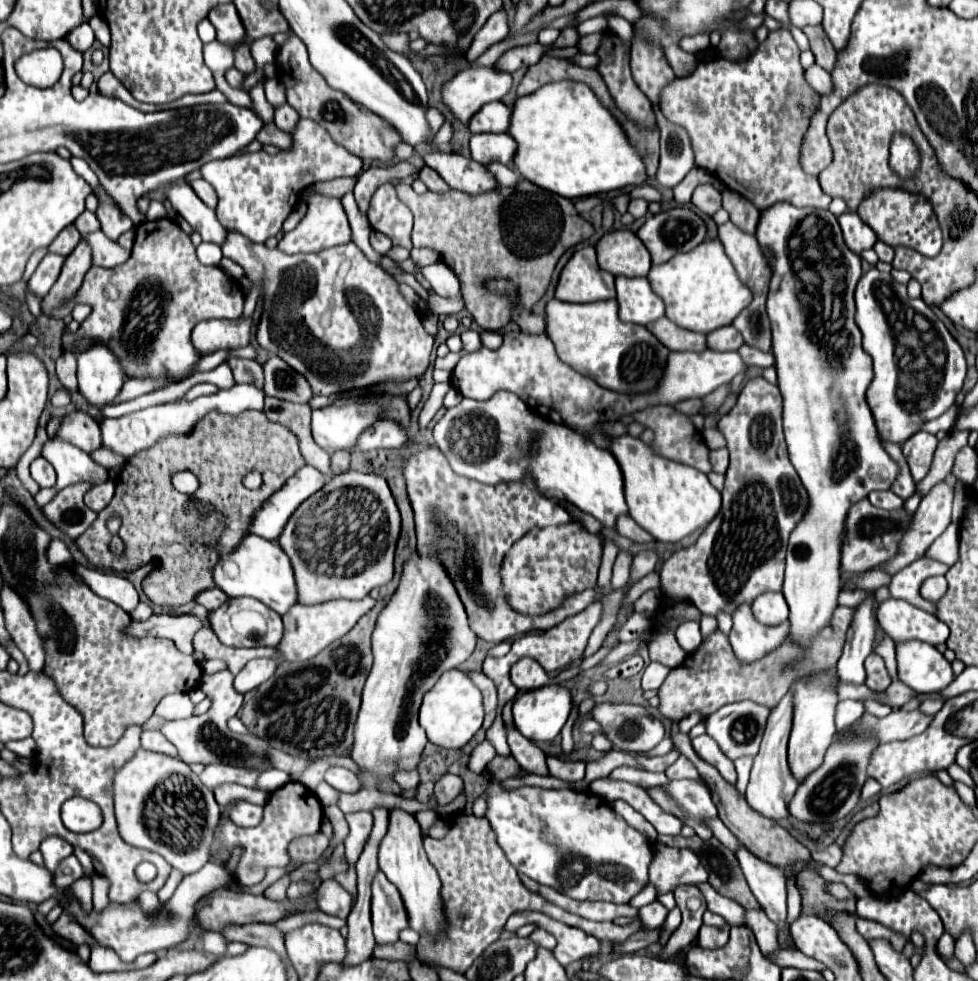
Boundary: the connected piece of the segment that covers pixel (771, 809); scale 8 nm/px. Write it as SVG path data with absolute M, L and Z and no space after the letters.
M788 691L780 703L770 711L768 725L764 731L764 739L760 745L760 753L754 757L754 765L750 771L750 783L746 789L746 801L752 809L756 809L764 817L772 817L778 821L780 817L788 817L788 803L794 797L798 789L798 781L792 777L786 761L786 743L790 735L790 725L792 725L792 693Z

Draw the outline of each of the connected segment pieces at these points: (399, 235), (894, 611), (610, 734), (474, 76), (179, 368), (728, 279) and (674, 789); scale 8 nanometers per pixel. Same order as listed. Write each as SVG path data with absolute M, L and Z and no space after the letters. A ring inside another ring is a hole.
M392 183L380 185L372 195L368 207L368 221L372 229L388 235L392 239L392 245L412 249L412 213L398 199Z
M890 597L882 601L878 607L878 623L896 643L918 639L938 645L948 639L948 627L938 617L902 599Z
M600 703L594 707L592 717L602 725L604 735L614 749L628 753L650 751L666 735L660 719L648 715L640 705Z
M494 67L468 69L442 85L442 101L458 121L466 123L484 103L502 99L510 87L510 73L498 73Z
M158 219L146 221L135 230L132 255L124 265L118 265L114 269L92 267L86 273L84 283L80 285L76 295L62 301L62 305L58 305L52 315L66 317L80 303L92 307L88 325L96 327L96 339L100 339L114 351L128 377L180 377L190 373L190 369L198 361L198 353L190 341L194 325L206 319L238 319L242 315L244 295L238 281L230 281L220 267L208 267L198 261L196 247L192 245L188 233L184 233L178 225L172 225L170 219Z
M720 239L704 241L690 253L680 253L678 257L652 267L646 279L650 281L654 293L662 297L666 305L666 317L682 329L698 333L710 333L714 329L730 325L736 315L752 301L750 289L738 279Z
M680 779L680 781L672 781L672 783L664 785L664 789L674 797L674 801L686 813L684 823L690 825L690 827L694 827L696 835L700 839L708 841L712 837L712 831L704 827L702 819L718 815L708 785L704 785L702 779L698 779L698 781Z

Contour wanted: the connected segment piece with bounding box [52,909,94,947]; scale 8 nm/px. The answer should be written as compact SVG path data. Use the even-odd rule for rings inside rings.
M63 909L60 919L52 925L52 931L62 939L72 941L74 945L86 943L88 947L94 947L94 939L90 935L86 935L86 931L80 927L80 923L68 913L67 909Z

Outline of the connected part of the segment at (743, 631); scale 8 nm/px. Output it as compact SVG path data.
M738 605L738 609L732 613L734 627L730 631L730 645L736 653L736 657L742 663L756 661L782 645L790 631L790 621L784 621L782 625L762 625L754 615L750 605Z

